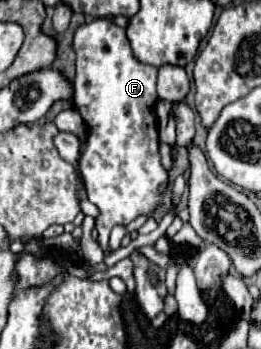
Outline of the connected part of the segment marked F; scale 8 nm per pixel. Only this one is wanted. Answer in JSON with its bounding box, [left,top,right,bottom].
[74,19,170,253]

